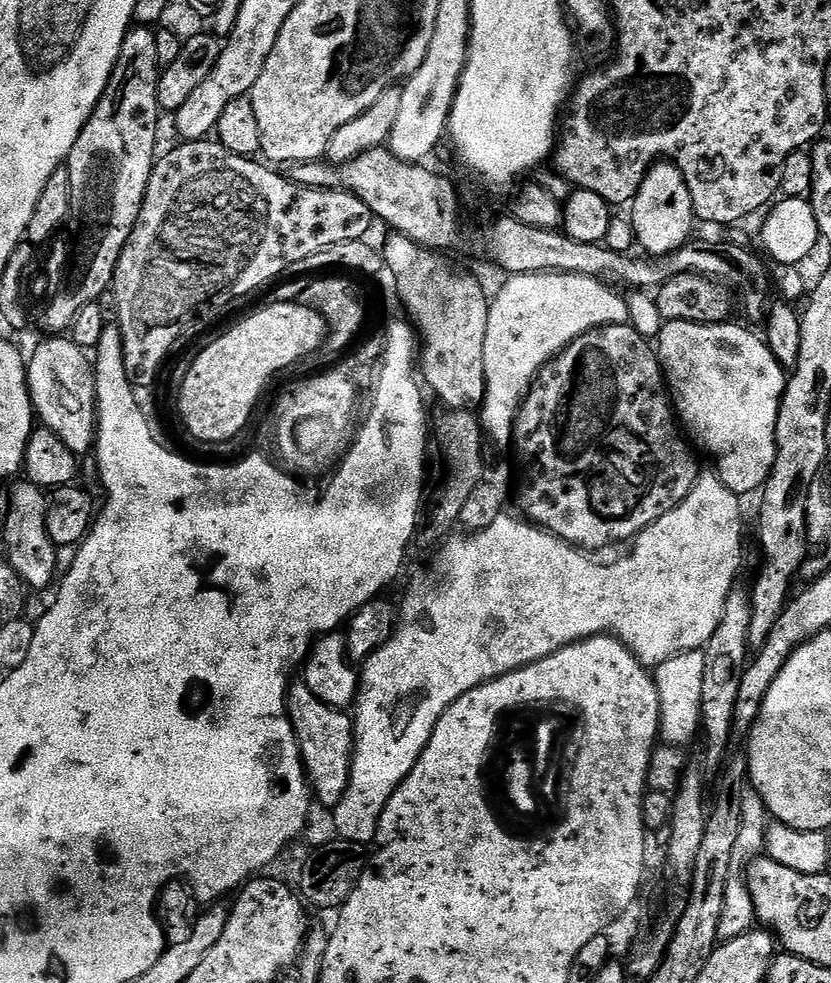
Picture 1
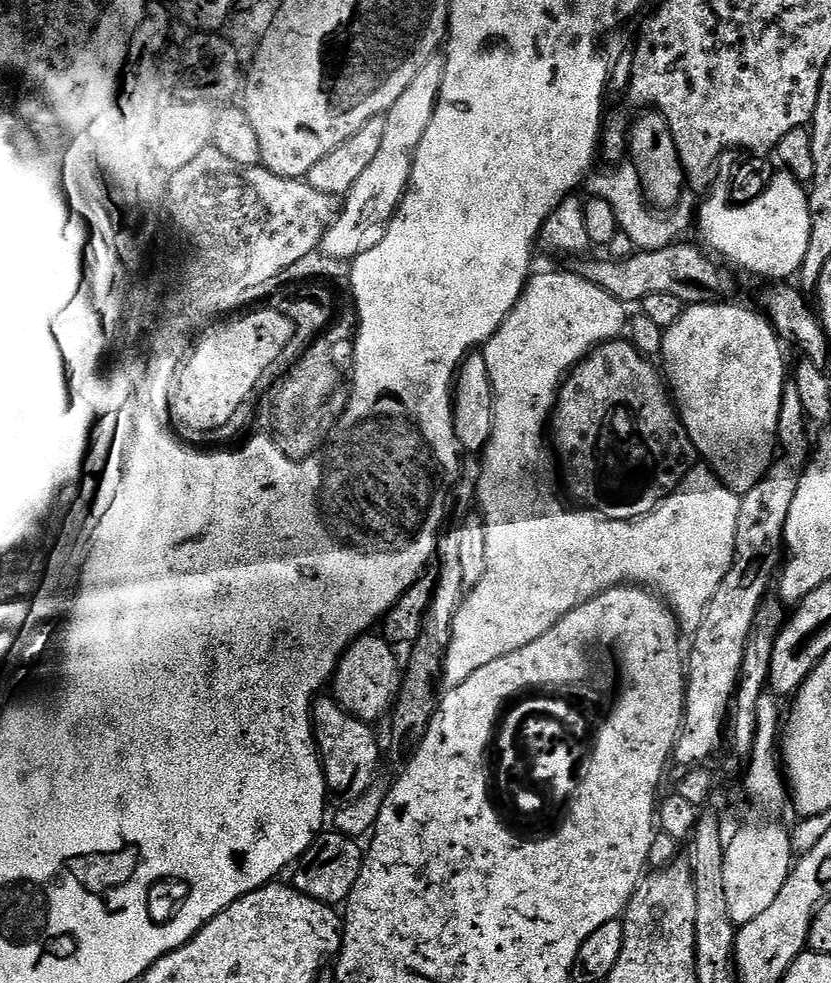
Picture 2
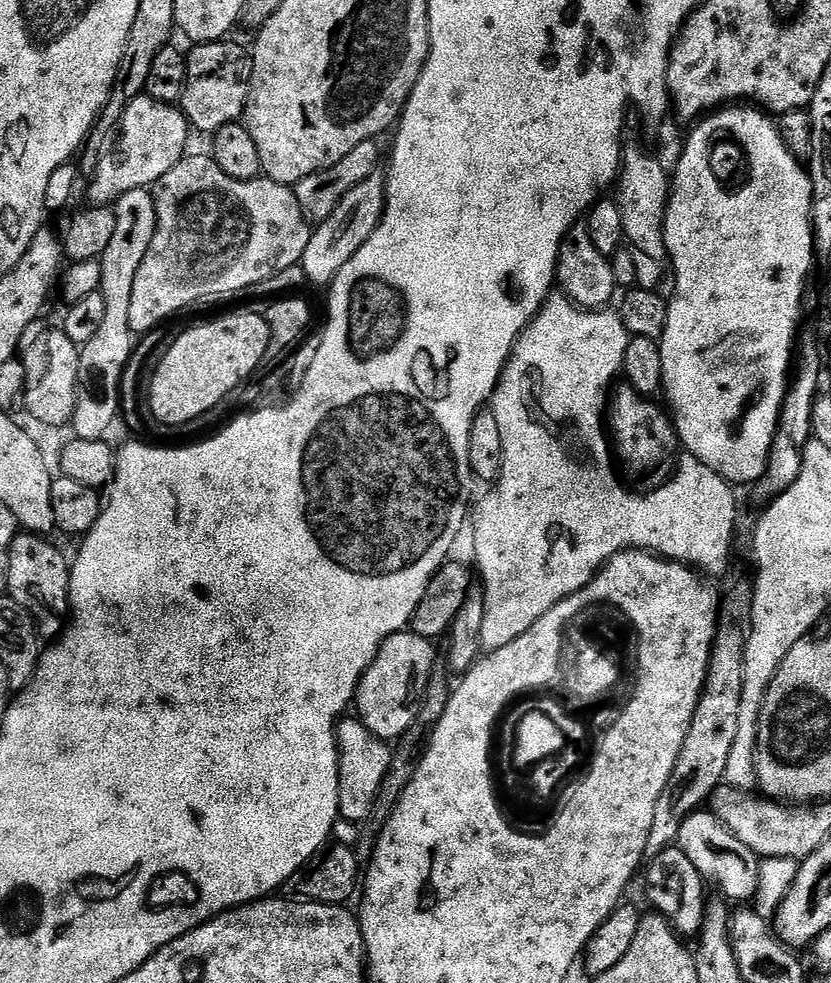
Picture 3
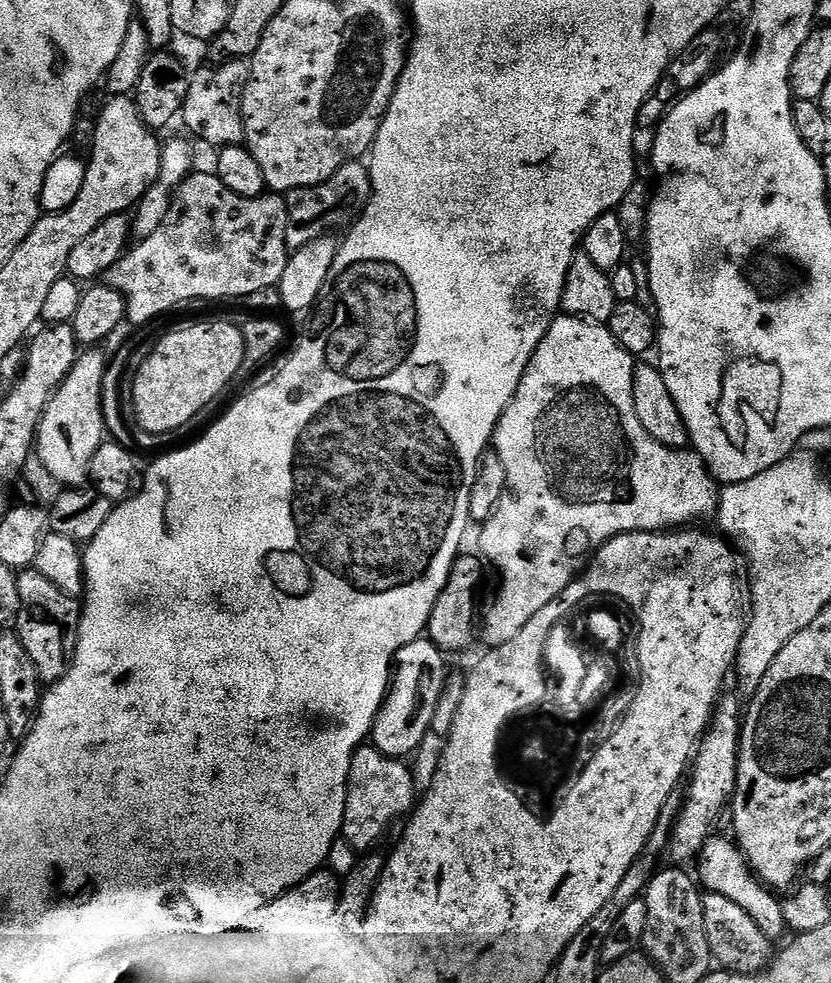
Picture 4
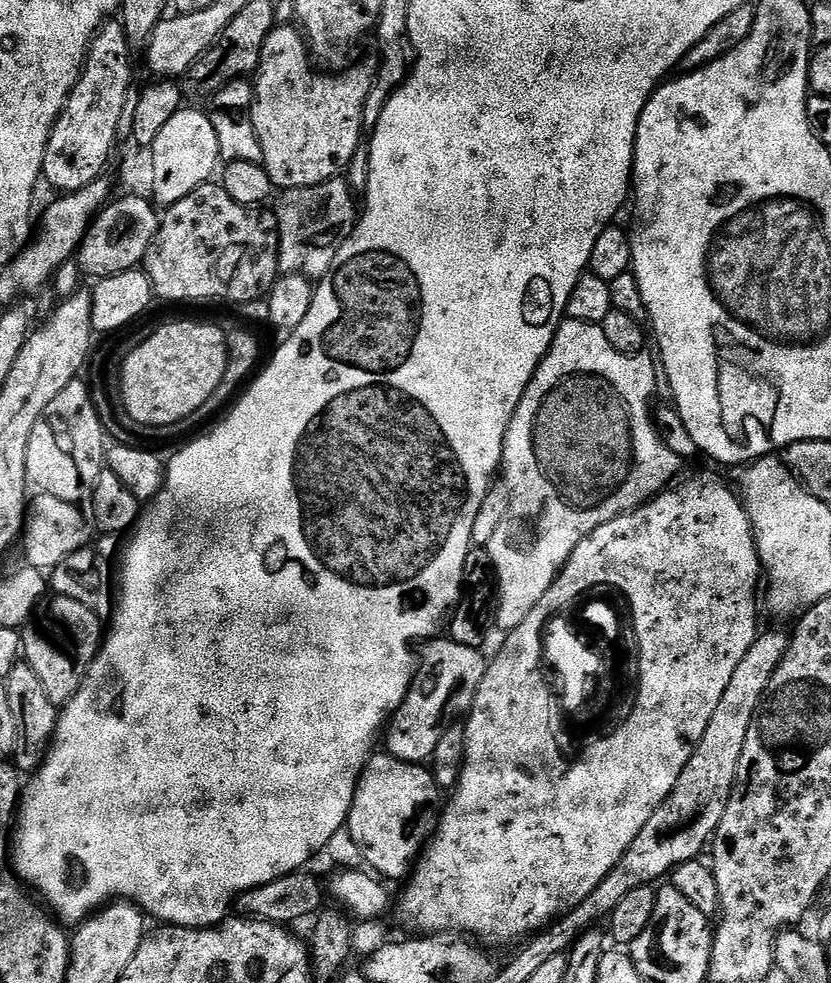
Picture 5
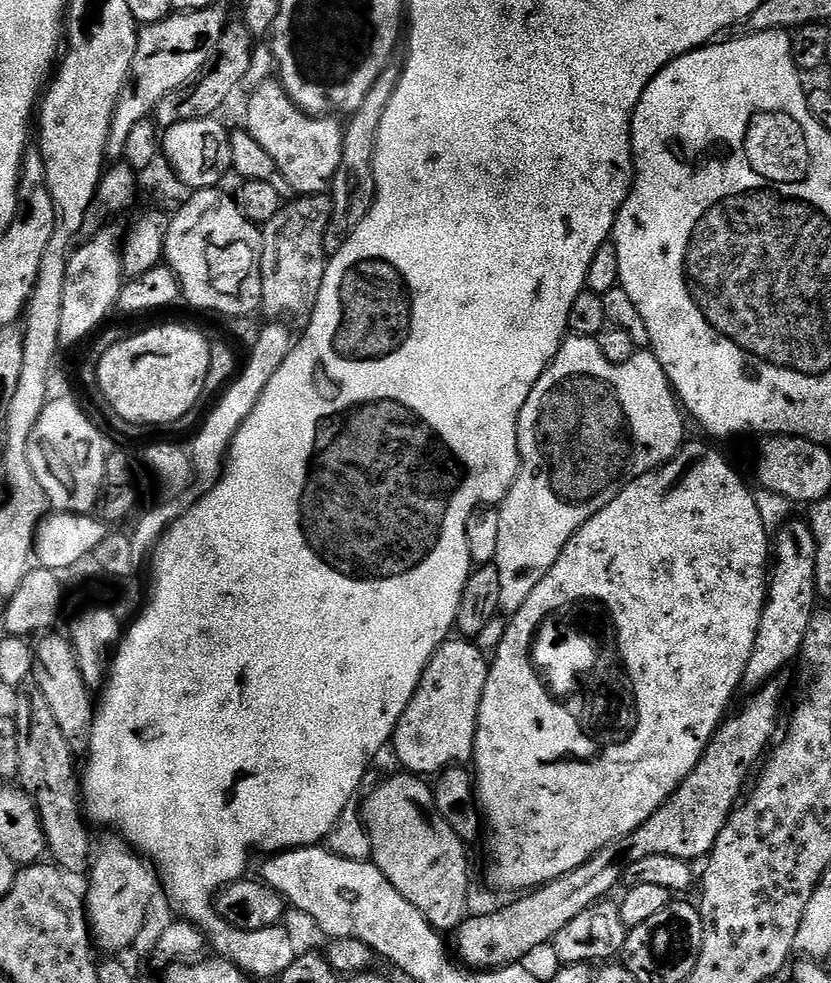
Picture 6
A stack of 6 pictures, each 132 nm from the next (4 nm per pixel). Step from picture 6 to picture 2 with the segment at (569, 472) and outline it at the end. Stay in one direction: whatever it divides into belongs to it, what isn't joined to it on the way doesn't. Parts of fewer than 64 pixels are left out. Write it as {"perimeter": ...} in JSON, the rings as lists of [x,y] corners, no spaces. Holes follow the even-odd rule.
{"perimeter":[[[544,272],[541,276],[533,275],[529,279],[528,283],[524,285],[524,292],[520,296],[520,301],[514,306],[514,310],[505,318],[500,329],[492,335],[487,344],[483,345],[482,355],[486,362],[486,370],[492,383],[492,389],[494,390],[494,406],[492,407],[494,410],[494,430],[499,439],[512,440],[512,449],[509,450],[508,456],[504,456],[500,460],[500,488],[492,488],[488,492],[488,504],[492,509],[489,510],[488,514],[486,513],[486,574],[465,595],[464,601],[460,604],[458,614],[454,618],[450,646],[446,650],[446,658],[444,659],[442,684],[445,689],[450,689],[462,682],[466,682],[466,678],[470,678],[470,674],[474,674],[474,670],[482,670],[482,666],[488,665],[489,662],[494,662],[494,658],[506,658],[506,654],[514,654],[518,650],[522,650],[522,646],[530,646],[530,642],[542,638],[542,634],[546,634],[546,630],[553,628],[566,614],[570,614],[580,604],[586,603],[587,600],[593,600],[594,597],[607,591],[608,588],[643,586],[645,589],[651,590],[667,603],[673,616],[676,617],[677,624],[680,625],[685,633],[695,633],[696,627],[700,625],[702,618],[706,614],[706,606],[710,602],[710,598],[714,598],[714,590],[718,590],[722,578],[726,578],[726,574],[730,570],[732,559],[734,558],[734,534],[738,530],[740,496],[731,492],[716,477],[715,472],[707,467],[693,467],[688,475],[684,477],[679,489],[671,492],[650,515],[644,516],[641,520],[606,520],[588,510],[577,510],[575,507],[572,507],[573,509],[567,508],[560,501],[559,494],[556,493],[556,472],[552,469],[551,458],[544,456],[546,440],[545,437],[544,440],[540,437],[540,432],[547,433],[549,431],[552,414],[556,410],[556,401],[560,394],[560,386],[564,383],[568,373],[585,356],[589,356],[594,349],[600,347],[601,344],[607,344],[609,340],[615,340],[625,335],[626,325],[629,323],[630,316],[624,312],[627,312],[625,305],[621,304],[618,298],[606,294],[606,290],[602,290],[594,282],[584,279],[583,275],[576,273],[575,276],[572,272]]]}

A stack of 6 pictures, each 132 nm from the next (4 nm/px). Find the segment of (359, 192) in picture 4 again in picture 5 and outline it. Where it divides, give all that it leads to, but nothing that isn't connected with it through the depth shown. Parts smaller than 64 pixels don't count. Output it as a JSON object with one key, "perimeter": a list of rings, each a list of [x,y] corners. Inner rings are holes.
{"perimeter":[[[333,178],[309,188],[285,188],[274,204],[278,222],[280,272],[306,276],[316,282],[327,274],[341,244],[348,239],[358,219],[354,189],[347,179]]]}

